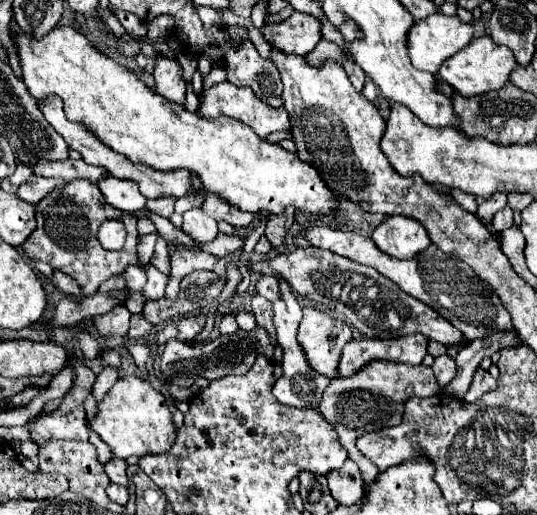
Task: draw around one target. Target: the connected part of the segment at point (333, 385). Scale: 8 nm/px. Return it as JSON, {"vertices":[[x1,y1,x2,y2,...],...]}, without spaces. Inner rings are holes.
{"vertices":[[374,361,368,363,366,367,362,367,362,371,354,373,352,377,336,377,330,381,330,385,324,391,324,397,320,401,318,411,322,413,324,419,328,419,340,437,340,443,346,447,348,457,352,461,358,463,366,485,372,483,376,479,376,475,380,473,378,467,374,467,368,459,364,459,354,441,360,435,372,433,372,431,380,431,384,427,394,427,402,421,402,413,404,413,404,403,412,397,430,397,440,393,438,381,434,379,434,371,432,367,424,367,424,365,406,365,406,363,390,363,390,361]]}

